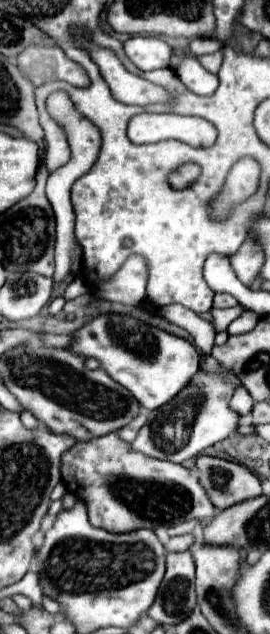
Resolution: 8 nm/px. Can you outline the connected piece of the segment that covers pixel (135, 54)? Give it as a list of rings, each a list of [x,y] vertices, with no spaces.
[[[134,36],[124,42],[124,52],[140,70],[158,70],[168,66],[172,48],[156,36]]]

